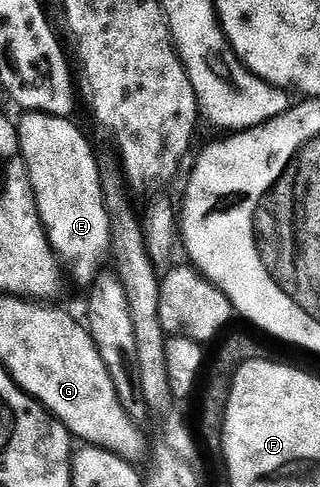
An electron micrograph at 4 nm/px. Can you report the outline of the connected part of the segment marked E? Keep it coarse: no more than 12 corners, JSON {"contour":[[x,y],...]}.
{"contour":[[21,114],[38,214],[83,287],[107,262],[99,158],[69,117]]}

